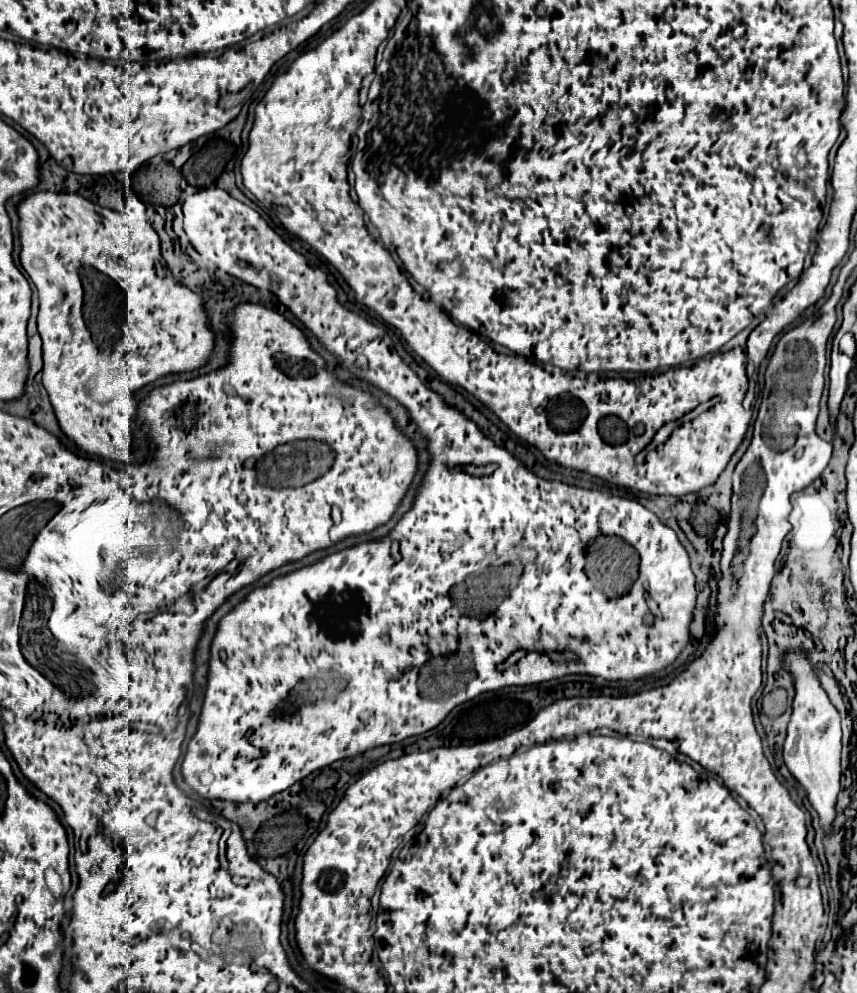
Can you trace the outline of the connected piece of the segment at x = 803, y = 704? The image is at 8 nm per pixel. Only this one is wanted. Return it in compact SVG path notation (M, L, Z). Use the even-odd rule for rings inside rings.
M791 650L785 656L787 670L795 680L795 700L793 714L787 728L783 760L793 778L803 786L811 806L821 818L821 828L825 836L833 834L833 822L837 818L837 796L841 792L841 718L837 708L829 702L825 690L819 686L813 666L807 660L807 654L801 650Z

